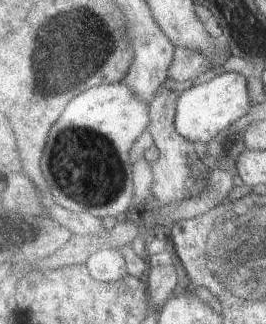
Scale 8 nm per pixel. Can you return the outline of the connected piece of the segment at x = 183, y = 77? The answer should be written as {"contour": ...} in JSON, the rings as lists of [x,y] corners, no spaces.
{"contour":[[[177,46],[175,63],[169,72],[172,81],[181,82],[196,79],[210,69],[212,69],[212,63],[208,61],[208,55],[190,48]]]}

